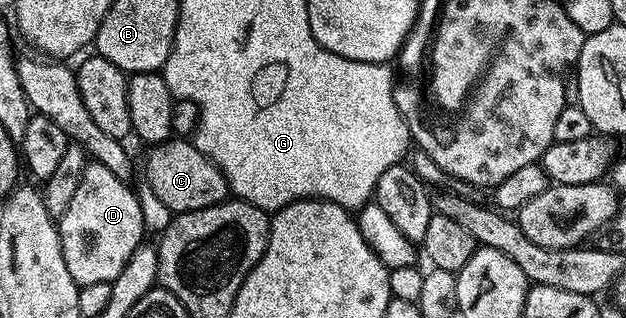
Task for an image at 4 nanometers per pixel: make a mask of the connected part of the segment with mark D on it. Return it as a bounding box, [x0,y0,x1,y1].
[57,162,144,286]

